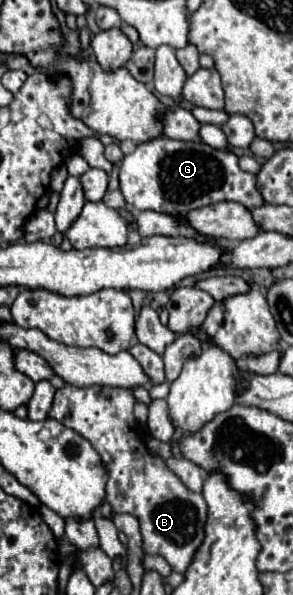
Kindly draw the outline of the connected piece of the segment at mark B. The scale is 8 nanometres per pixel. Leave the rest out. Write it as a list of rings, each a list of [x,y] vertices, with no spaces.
[[[65,385],[57,389],[49,417],[83,435],[103,457],[109,475],[105,499],[115,513],[129,513],[139,519],[143,551],[149,555],[161,555],[173,571],[183,573],[189,567],[189,561],[193,561],[193,549],[201,545],[207,517],[205,499],[199,493],[189,491],[161,458],[149,452],[137,436],[133,405],[135,395],[129,389]]]

